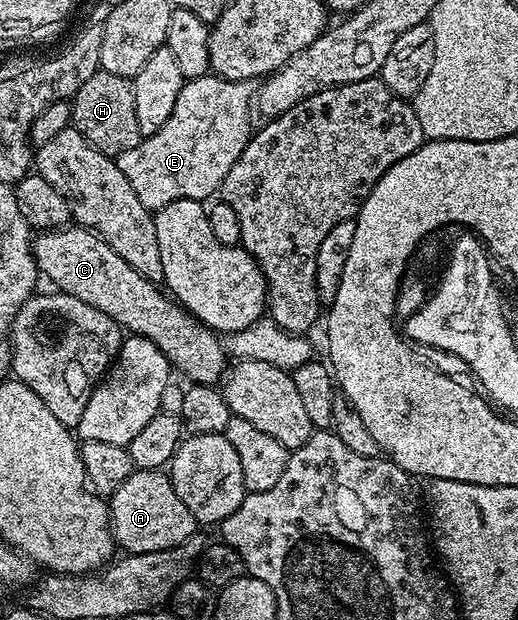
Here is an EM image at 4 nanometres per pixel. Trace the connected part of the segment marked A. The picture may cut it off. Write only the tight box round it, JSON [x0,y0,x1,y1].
[110,469,198,554]

